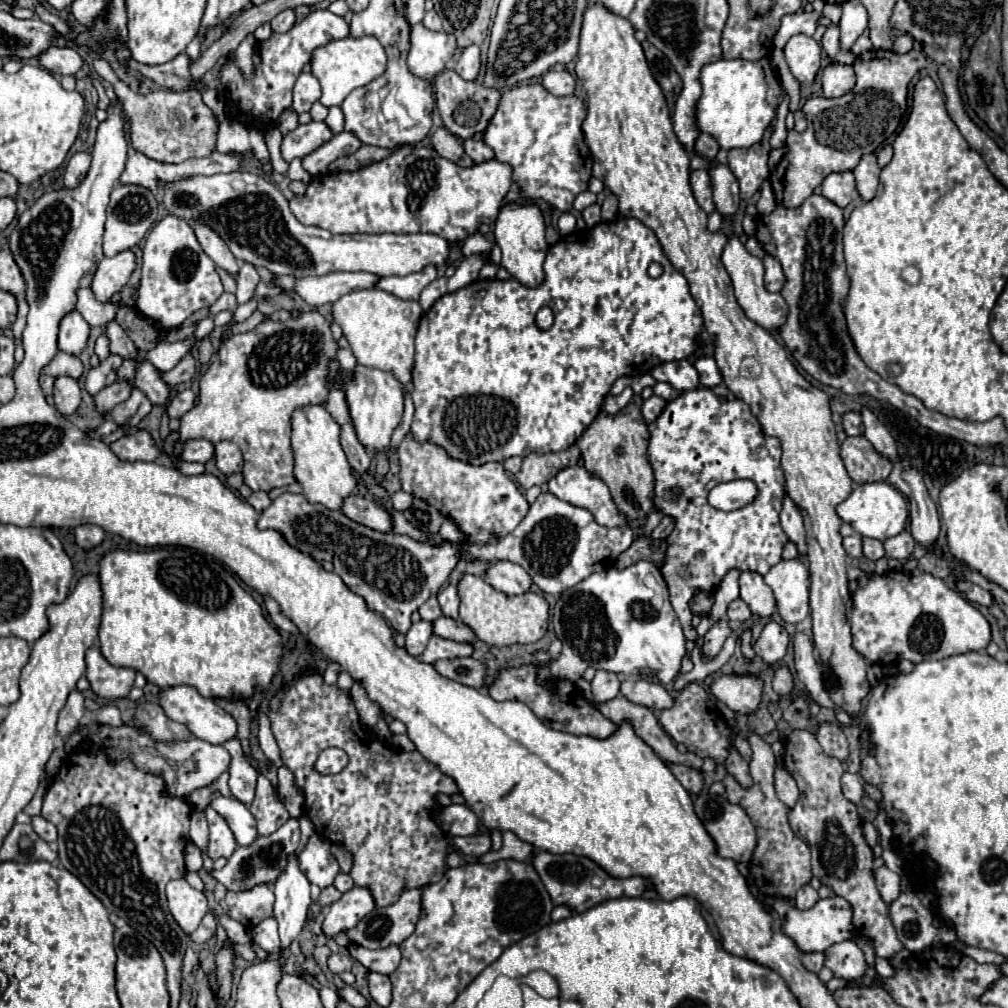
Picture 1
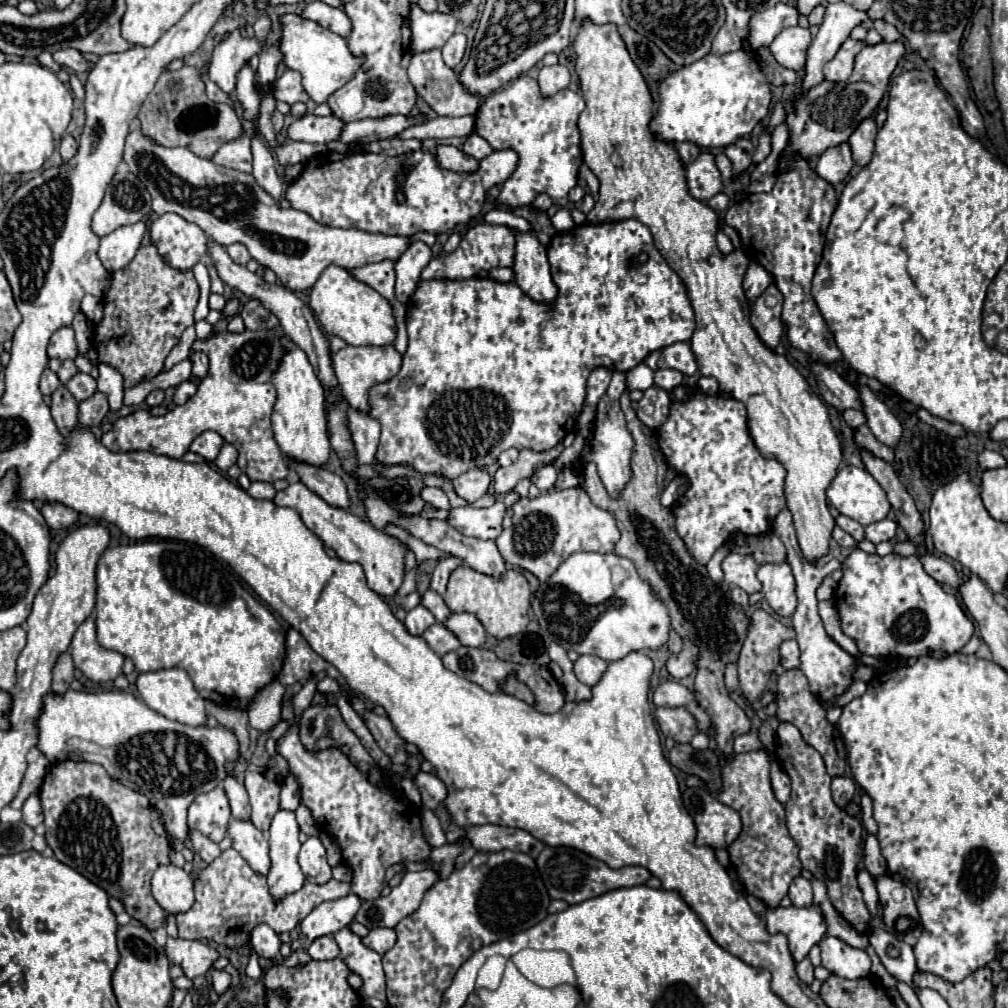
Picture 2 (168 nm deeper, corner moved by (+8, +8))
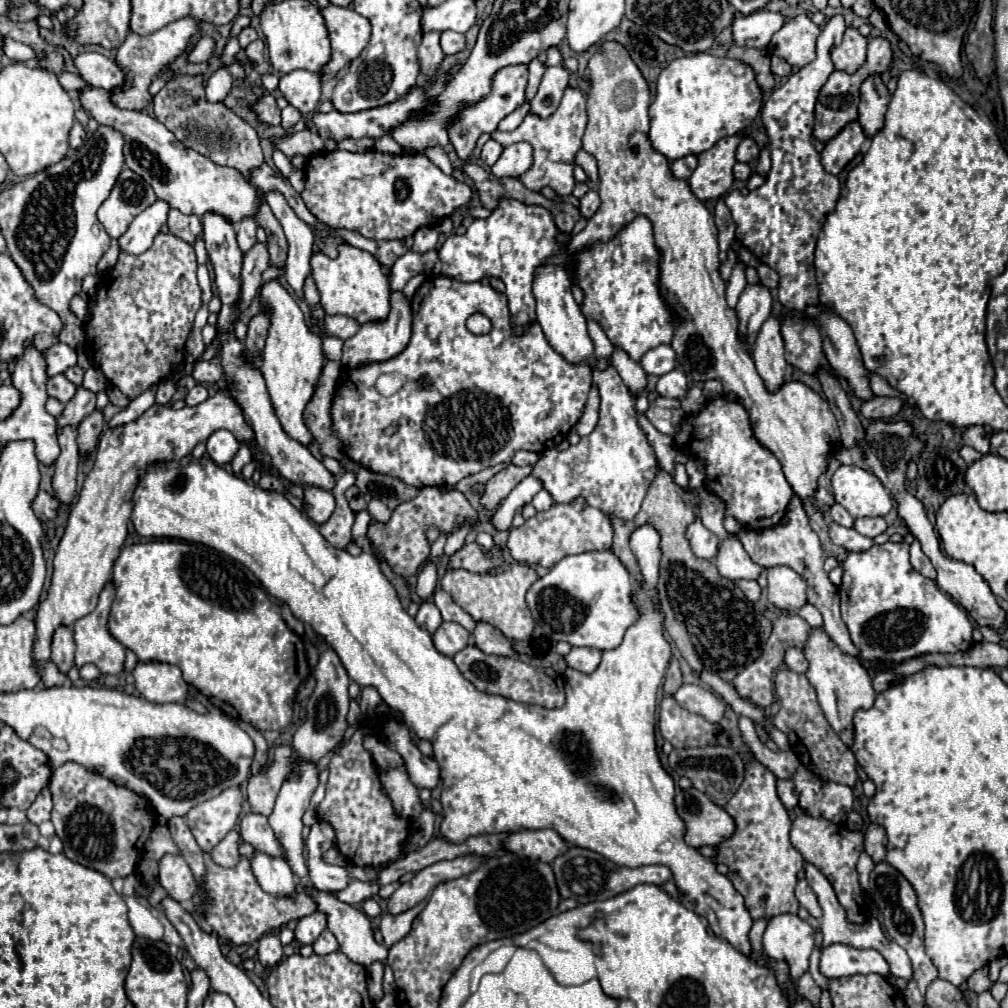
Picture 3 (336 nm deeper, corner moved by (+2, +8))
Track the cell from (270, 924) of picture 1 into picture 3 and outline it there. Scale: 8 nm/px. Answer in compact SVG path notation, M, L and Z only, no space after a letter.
M266 934L258 940L258 960L264 968L272 968L282 960L282 944L276 934Z

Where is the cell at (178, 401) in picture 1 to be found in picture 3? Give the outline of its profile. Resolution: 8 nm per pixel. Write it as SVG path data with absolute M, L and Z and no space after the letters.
M196 384L192 390L188 390L186 404L188 404L188 406L196 406L196 404L204 402L206 398L208 398L208 390L206 390L202 384Z

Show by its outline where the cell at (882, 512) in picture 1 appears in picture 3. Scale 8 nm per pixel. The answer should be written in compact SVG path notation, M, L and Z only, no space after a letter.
M840 466L832 476L832 494L854 518L886 516L894 500L876 476L858 466Z

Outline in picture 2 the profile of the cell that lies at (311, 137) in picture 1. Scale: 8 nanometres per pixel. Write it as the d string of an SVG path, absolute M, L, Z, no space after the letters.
M300 116L290 124L288 138L314 144L328 144L340 138L344 126L346 122L336 116Z

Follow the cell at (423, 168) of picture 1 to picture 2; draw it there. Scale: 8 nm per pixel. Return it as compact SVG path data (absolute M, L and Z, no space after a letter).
M510 148L486 156L474 174L444 170L436 156L424 150L394 158L374 152L334 152L306 162L302 174L288 186L286 200L290 200L292 208L310 214L318 224L326 226L358 228L388 236L412 236L424 230L442 234L478 216L486 190L506 182L516 166L518 152Z

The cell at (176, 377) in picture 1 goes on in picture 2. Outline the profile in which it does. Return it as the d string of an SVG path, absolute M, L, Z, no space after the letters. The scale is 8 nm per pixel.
M154 244L142 246L126 268L112 272L110 290L102 300L104 316L92 334L98 360L122 374L124 388L152 380L162 370L166 356L178 344L182 332L194 324L198 294L198 284L190 270L168 266Z

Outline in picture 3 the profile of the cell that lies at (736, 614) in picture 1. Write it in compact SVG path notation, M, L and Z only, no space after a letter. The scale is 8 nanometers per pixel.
M738 580L736 584L738 584L738 588L746 594L748 600L756 602L756 600L760 598L760 586L758 586L756 580Z

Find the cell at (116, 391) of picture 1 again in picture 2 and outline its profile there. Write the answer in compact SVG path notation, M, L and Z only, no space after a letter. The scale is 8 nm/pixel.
M96 392L92 398L80 402L80 406L78 406L78 422L80 422L80 428L100 426L100 422L106 416L106 412L108 412L106 396L102 396L100 392Z

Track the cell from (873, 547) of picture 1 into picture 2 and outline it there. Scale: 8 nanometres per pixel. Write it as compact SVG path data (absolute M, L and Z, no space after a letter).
M838 516L836 518L836 526L840 526L844 532L848 532L850 536L854 536L858 542L862 542L864 540L864 526L862 524L858 524L856 520L852 520L852 518L848 518L848 516Z

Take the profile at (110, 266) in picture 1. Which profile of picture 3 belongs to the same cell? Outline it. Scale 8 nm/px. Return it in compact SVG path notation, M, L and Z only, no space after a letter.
M156 200L152 206L148 206L142 214L138 214L128 230L118 238L120 252L124 254L142 254L152 246L154 236L160 232L160 228L166 224L168 216L168 204L162 200Z

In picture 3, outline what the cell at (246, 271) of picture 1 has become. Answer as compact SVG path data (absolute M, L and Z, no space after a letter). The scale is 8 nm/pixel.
M250 218L242 220L236 228L236 238L238 238L240 250L248 252L248 248L252 248L252 244L256 244L256 224L254 224L254 220L250 220Z

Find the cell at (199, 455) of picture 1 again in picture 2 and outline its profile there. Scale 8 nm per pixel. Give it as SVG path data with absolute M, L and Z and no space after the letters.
M204 432L190 444L190 450L204 456L208 462L214 462L222 444L224 444L224 438L218 432Z

